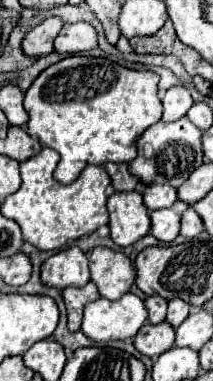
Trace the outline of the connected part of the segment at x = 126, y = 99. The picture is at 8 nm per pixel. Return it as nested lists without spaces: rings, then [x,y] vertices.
[[[69,56],[43,70],[27,90],[23,106],[29,114],[27,134],[61,154],[55,178],[71,184],[89,164],[131,162],[139,136],[161,120],[157,82],[159,76],[153,72],[129,70],[91,56]]]

